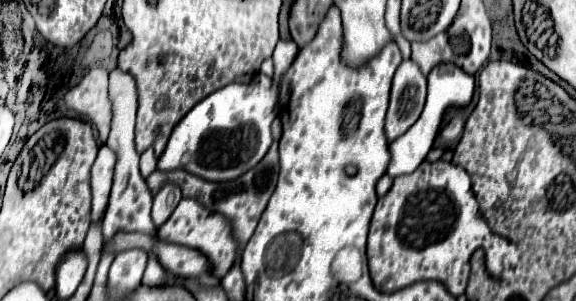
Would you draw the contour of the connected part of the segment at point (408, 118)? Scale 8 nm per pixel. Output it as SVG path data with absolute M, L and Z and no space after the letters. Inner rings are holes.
M403 61L393 77L391 103L385 117L385 135L387 141L395 141L403 135L421 115L425 105L427 79L417 69L417 63Z

